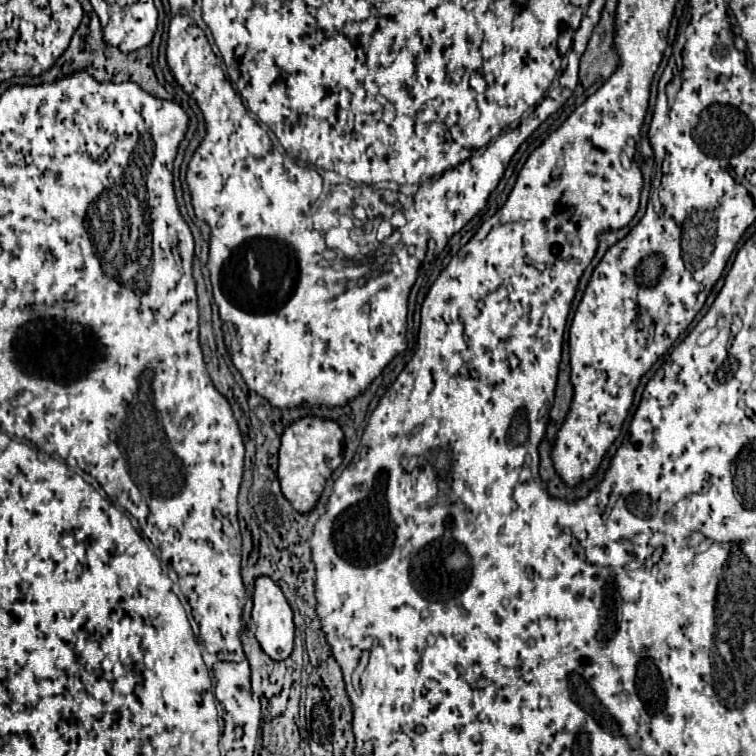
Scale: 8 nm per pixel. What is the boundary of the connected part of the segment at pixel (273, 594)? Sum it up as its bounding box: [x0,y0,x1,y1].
[253,576,293,660]

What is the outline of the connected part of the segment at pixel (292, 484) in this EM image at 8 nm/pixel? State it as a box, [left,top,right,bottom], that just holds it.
[279,416,343,514]

